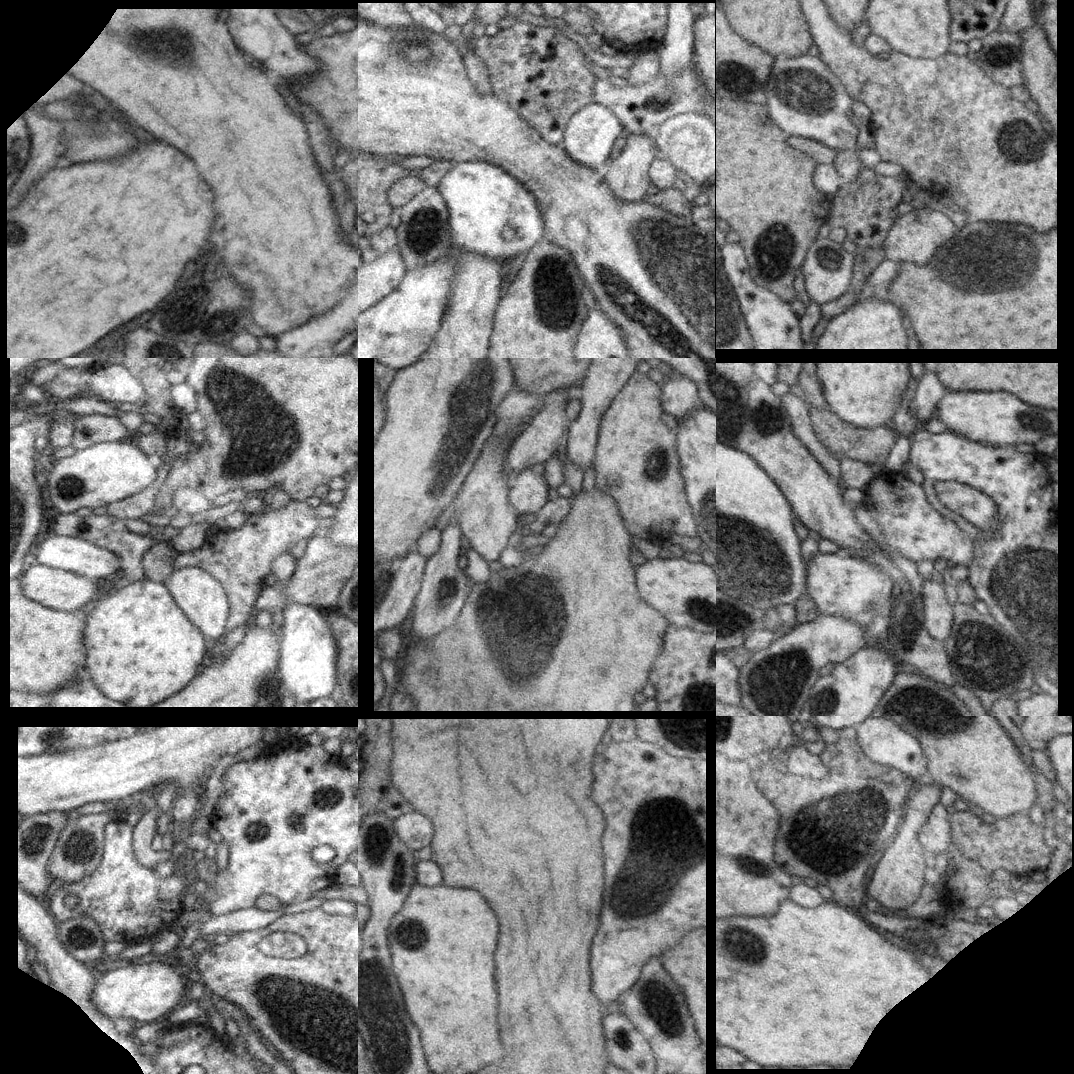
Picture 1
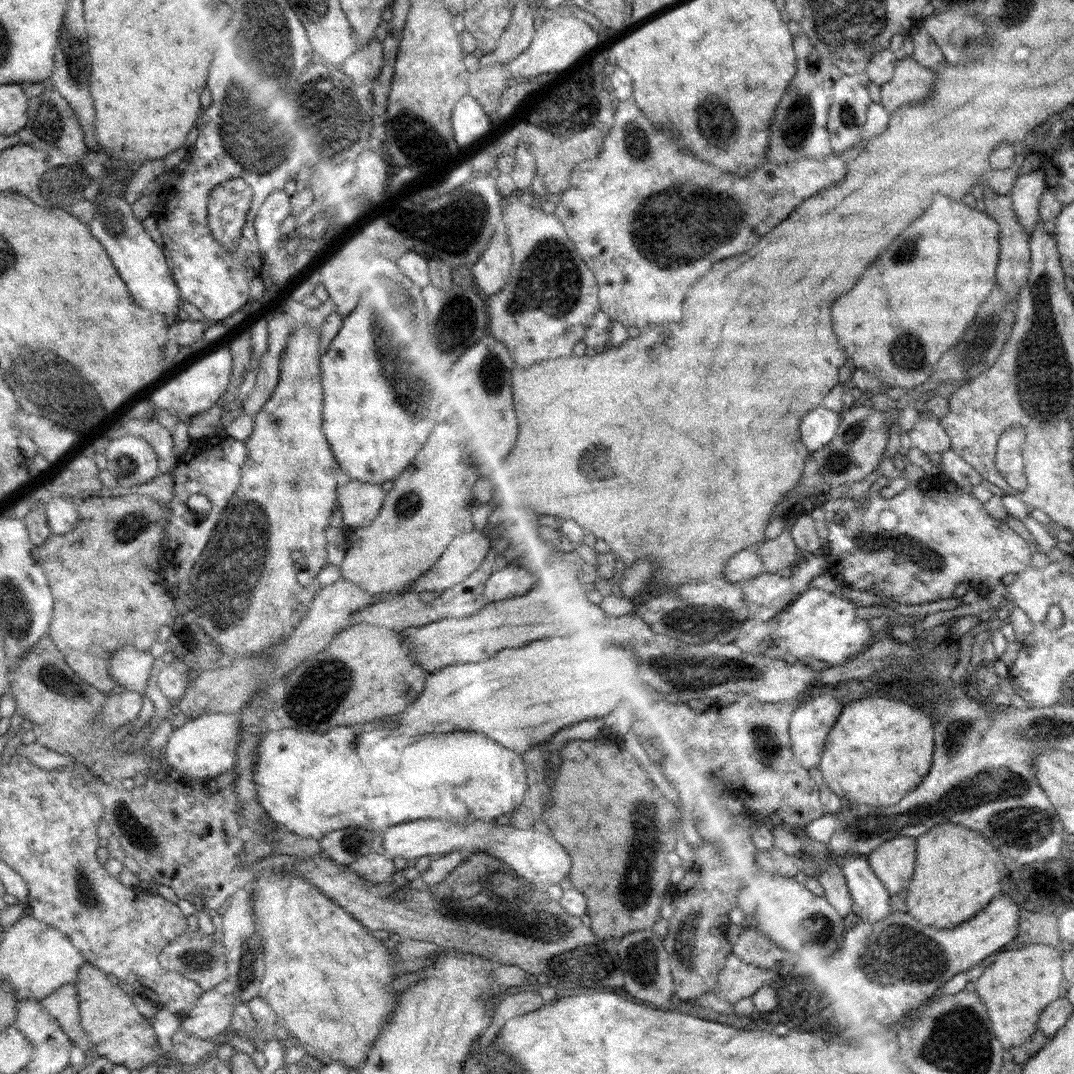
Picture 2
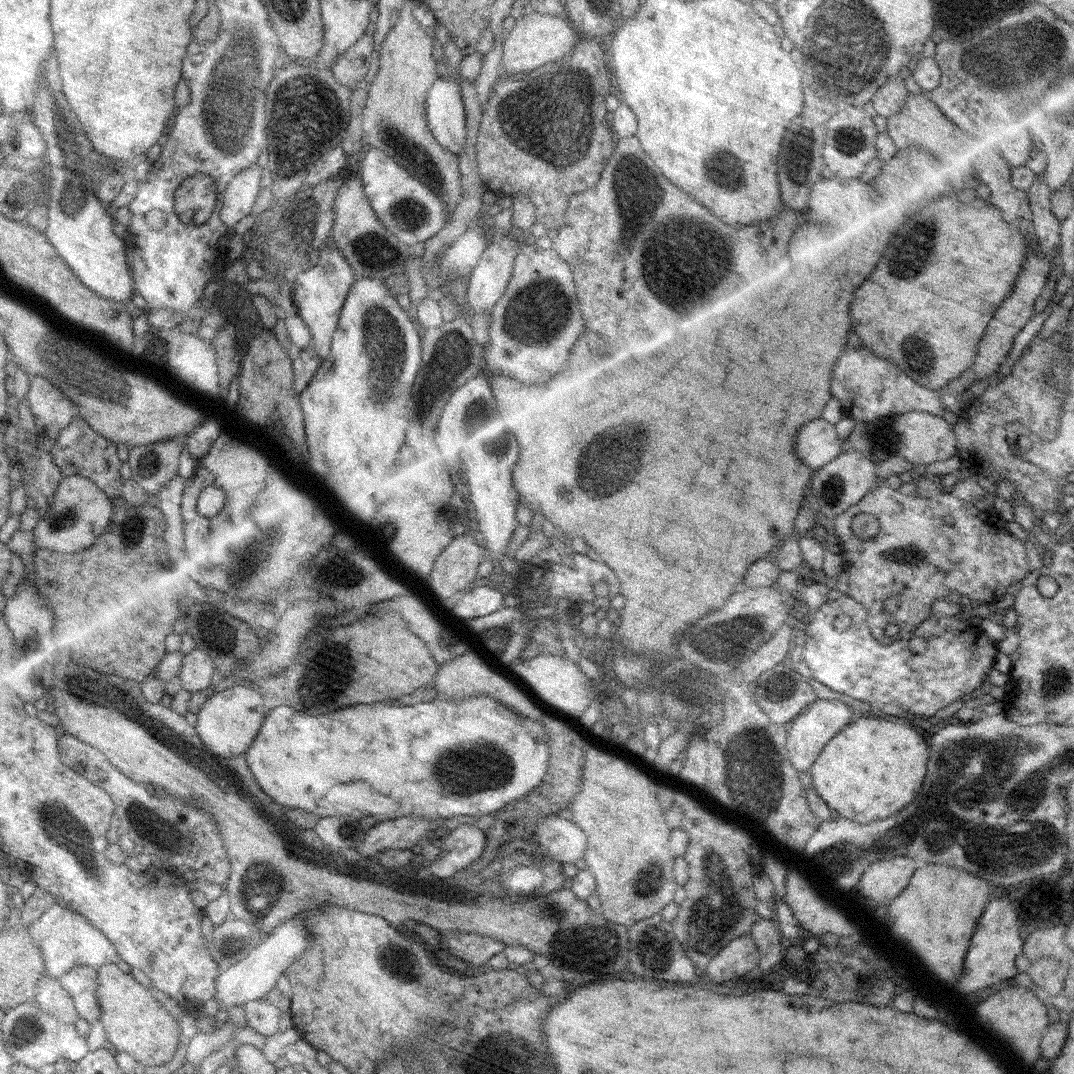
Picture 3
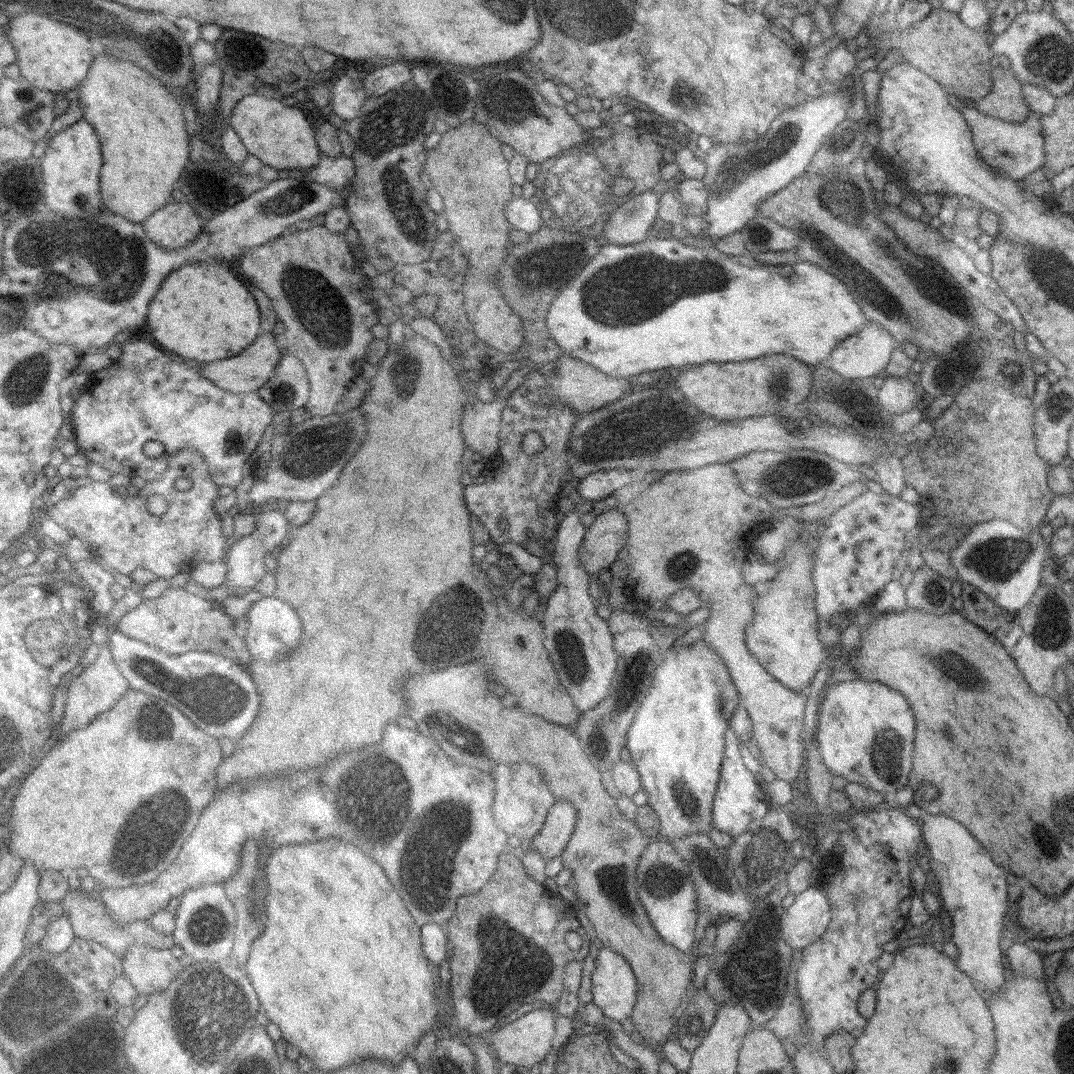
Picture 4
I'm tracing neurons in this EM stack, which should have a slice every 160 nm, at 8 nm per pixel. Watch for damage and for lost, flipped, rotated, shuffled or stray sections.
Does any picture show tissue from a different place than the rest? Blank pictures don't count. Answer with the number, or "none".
none

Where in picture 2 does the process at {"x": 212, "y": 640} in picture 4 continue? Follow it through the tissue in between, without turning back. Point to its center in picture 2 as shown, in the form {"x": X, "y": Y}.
{"x": 929, "y": 436}

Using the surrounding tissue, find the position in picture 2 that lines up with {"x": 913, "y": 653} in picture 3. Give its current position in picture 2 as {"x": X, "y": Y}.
{"x": 909, "y": 638}

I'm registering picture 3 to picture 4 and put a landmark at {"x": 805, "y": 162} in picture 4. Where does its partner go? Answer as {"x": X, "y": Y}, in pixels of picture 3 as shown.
{"x": 288, "y": 909}

